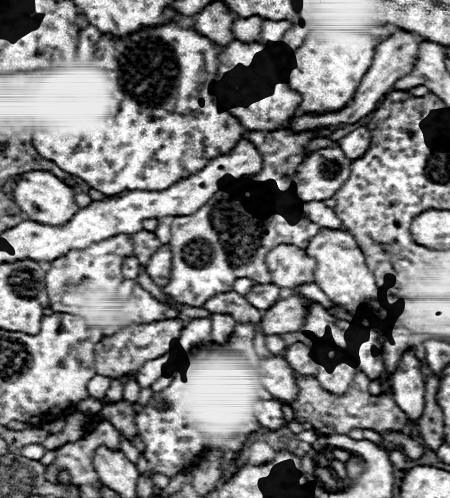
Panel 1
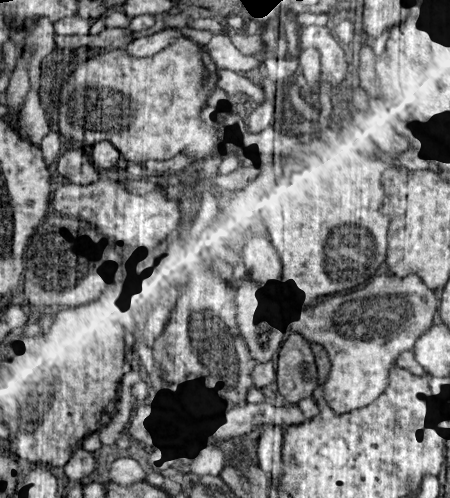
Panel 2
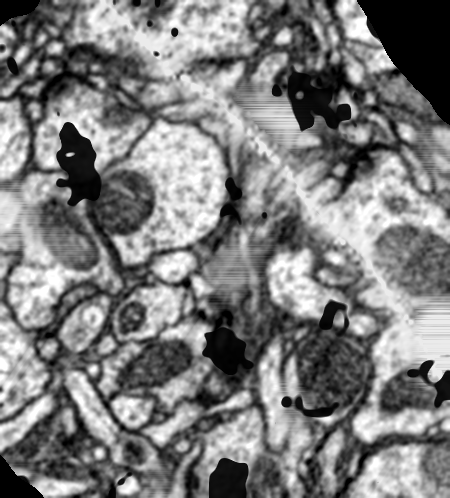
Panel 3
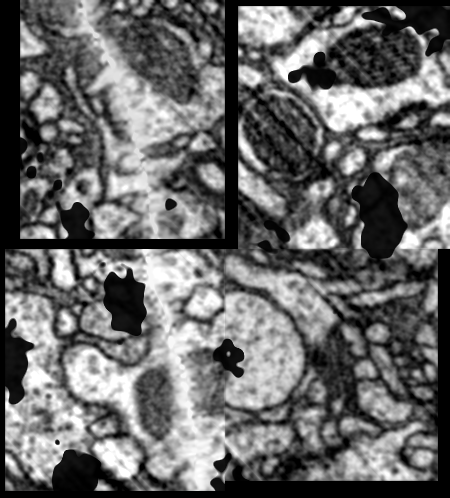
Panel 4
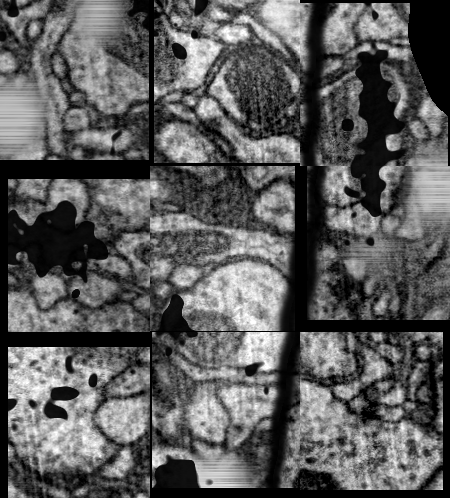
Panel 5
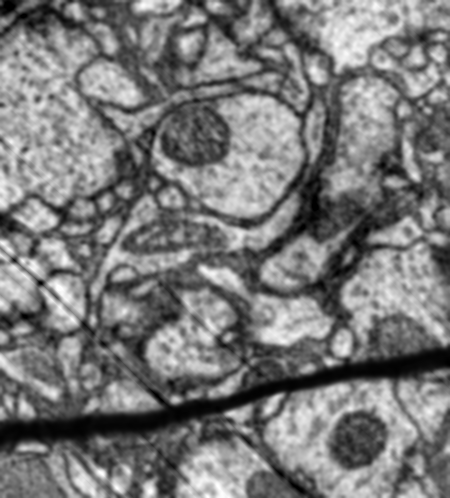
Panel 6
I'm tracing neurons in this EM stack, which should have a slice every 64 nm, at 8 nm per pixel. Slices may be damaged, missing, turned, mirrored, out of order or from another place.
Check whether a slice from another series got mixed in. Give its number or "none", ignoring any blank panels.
1

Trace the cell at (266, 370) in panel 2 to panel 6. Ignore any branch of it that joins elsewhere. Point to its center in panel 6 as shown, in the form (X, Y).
(106, 233)

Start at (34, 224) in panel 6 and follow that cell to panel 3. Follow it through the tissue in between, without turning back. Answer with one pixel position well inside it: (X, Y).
(48, 347)

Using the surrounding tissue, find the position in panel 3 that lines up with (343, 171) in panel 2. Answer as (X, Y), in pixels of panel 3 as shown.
(177, 145)

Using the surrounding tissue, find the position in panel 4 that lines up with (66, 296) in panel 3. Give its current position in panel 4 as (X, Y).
(112, 356)

